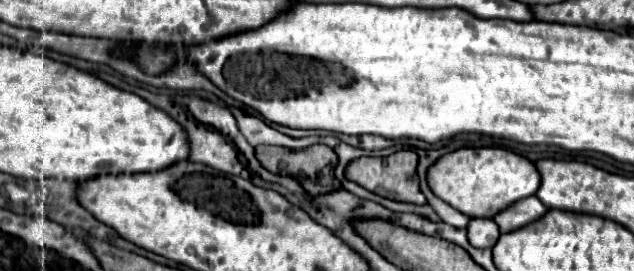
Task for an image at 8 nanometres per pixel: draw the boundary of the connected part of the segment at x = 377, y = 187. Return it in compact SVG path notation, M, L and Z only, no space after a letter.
M398 151L388 157L358 157L348 163L344 173L346 173L348 181L362 185L364 189L368 189L376 195L396 199L396 201L424 205L426 201L424 201L424 195L420 193L420 187L418 187L416 163L418 163L418 155L414 151Z

